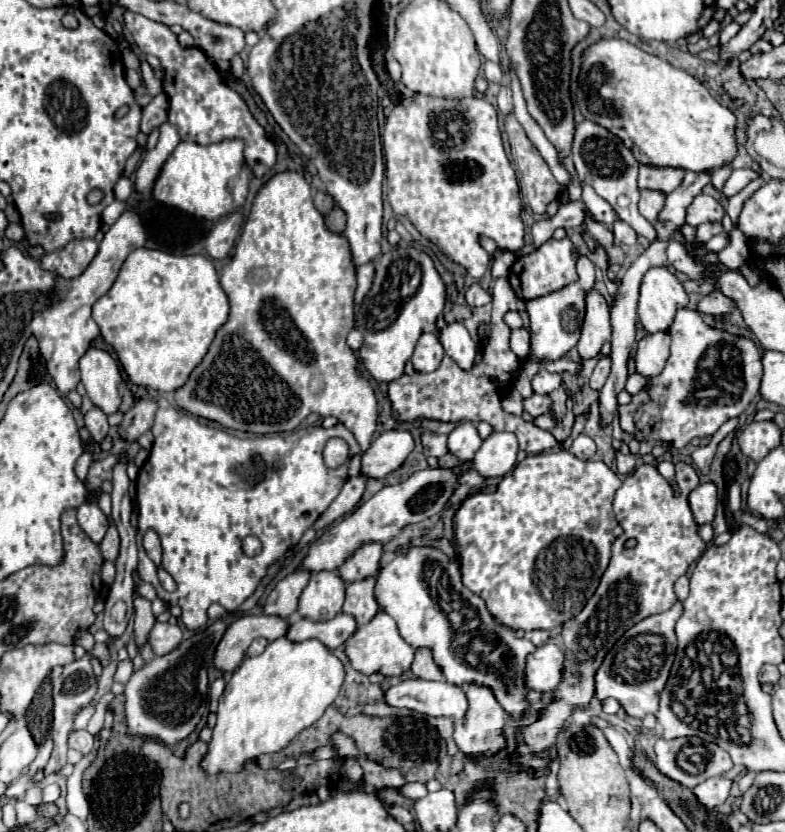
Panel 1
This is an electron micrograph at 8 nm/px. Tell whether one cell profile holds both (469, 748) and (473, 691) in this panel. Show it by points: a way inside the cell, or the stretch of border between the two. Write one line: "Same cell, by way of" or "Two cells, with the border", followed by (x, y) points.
Same cell, by way of (468, 734)

